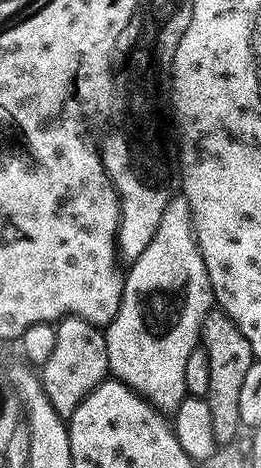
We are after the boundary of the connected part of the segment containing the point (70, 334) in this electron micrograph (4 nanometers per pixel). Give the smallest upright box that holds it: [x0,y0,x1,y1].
[41,315,108,413]

